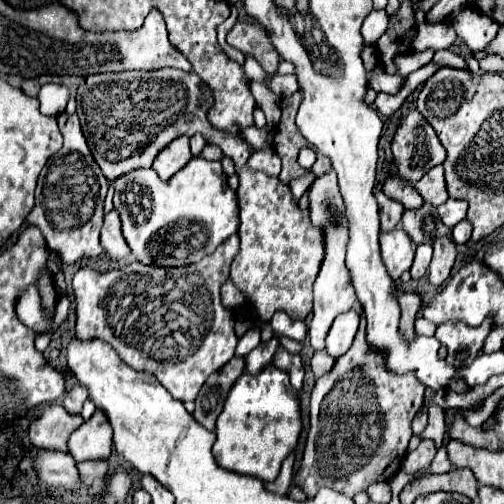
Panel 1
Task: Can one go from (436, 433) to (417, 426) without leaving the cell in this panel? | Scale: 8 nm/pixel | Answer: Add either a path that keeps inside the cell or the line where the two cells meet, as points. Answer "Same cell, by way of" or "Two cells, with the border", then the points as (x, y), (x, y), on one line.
Two cells, with the border (419, 435), (422, 432), (424, 432), (426, 427), (428, 426), (428, 405)

